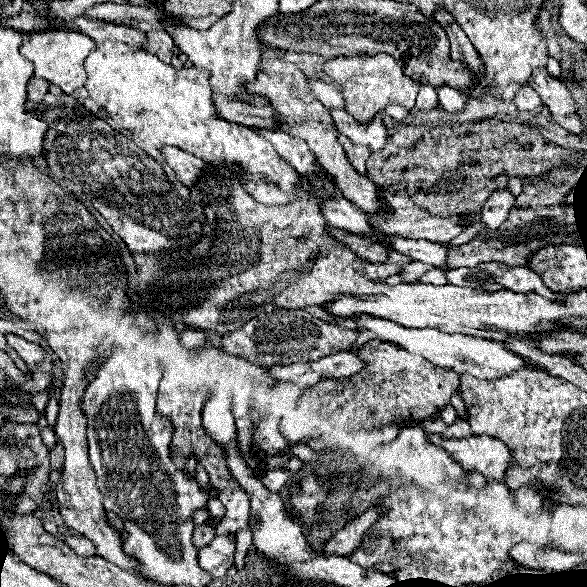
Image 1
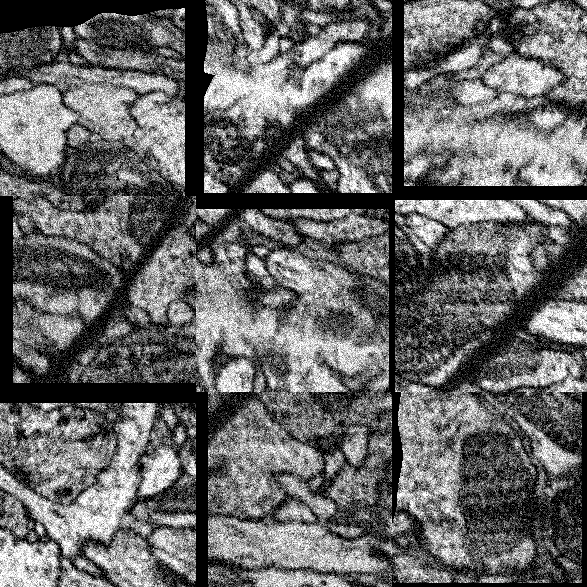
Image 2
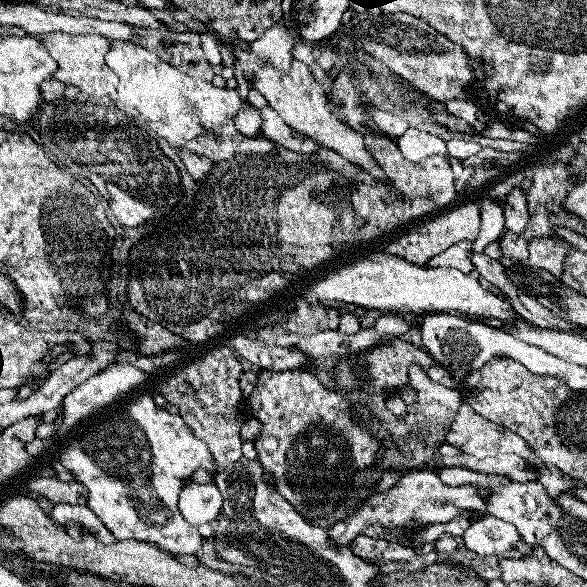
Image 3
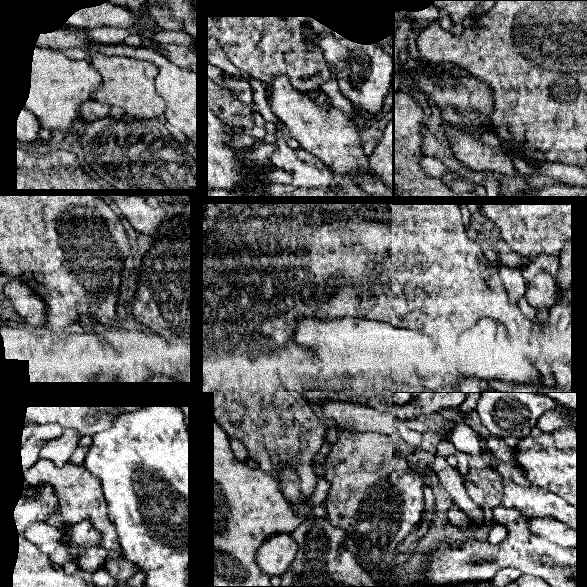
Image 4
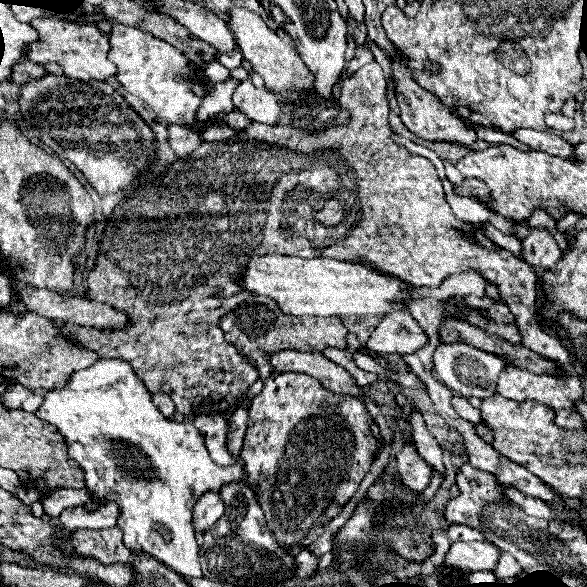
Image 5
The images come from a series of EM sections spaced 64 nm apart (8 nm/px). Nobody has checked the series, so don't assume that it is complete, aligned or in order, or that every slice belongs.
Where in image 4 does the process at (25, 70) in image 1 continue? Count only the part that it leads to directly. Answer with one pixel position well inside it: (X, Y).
(46, 82)

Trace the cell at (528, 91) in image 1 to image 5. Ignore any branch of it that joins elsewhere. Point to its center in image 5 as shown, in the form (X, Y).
(556, 122)

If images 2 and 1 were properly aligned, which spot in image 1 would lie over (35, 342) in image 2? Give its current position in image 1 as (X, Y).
(339, 84)

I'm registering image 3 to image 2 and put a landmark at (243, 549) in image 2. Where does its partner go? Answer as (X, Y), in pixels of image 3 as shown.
(400, 290)

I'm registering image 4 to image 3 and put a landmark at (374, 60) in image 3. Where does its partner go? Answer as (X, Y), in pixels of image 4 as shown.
(412, 101)

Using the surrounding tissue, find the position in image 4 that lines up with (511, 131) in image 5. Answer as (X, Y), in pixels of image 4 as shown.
(551, 167)

